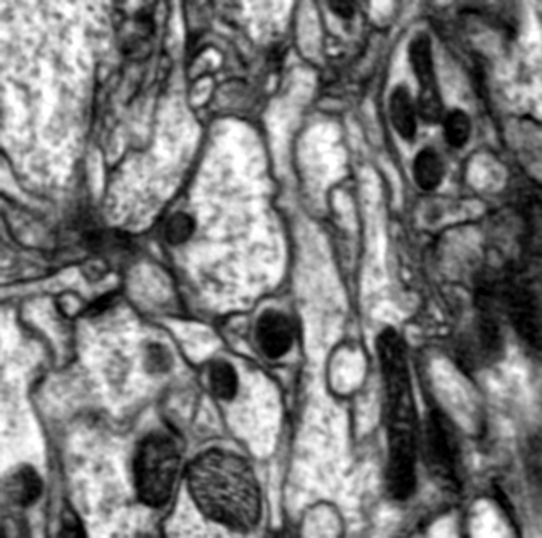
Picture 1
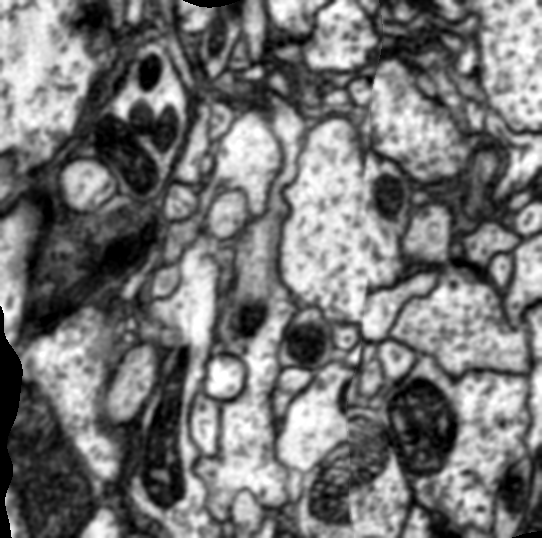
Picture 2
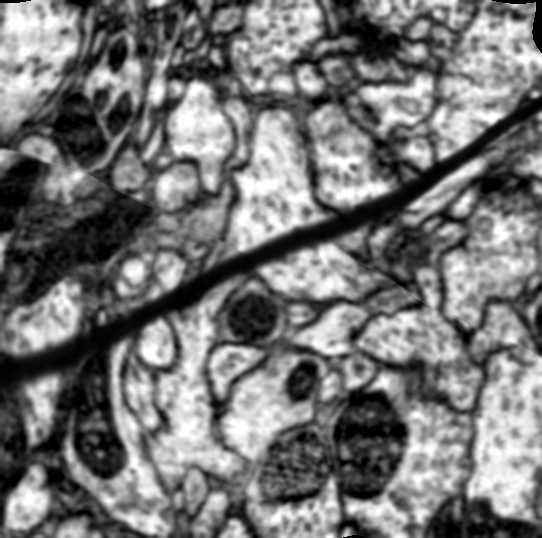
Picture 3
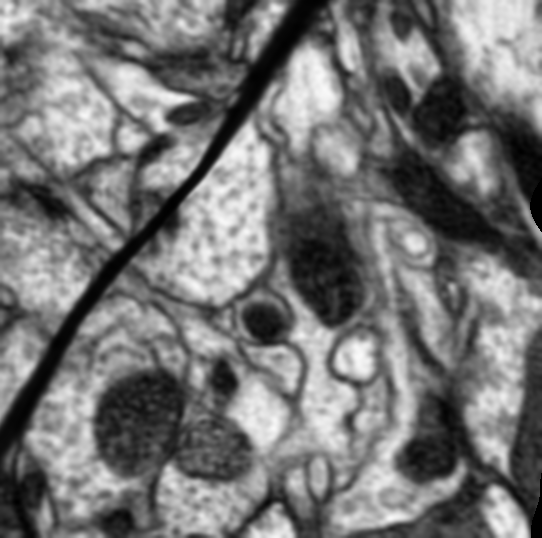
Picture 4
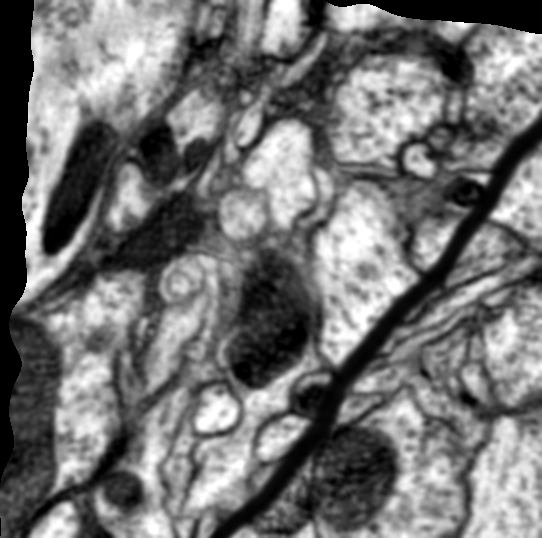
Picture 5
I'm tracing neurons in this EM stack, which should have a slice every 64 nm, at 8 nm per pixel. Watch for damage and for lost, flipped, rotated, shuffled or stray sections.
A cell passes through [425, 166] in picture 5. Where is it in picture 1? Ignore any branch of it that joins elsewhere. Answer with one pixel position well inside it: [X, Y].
[200, 92]

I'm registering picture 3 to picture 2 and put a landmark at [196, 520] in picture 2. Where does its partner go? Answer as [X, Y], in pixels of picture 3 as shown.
[140, 494]

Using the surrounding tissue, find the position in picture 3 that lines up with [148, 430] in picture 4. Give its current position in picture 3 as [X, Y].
[359, 448]

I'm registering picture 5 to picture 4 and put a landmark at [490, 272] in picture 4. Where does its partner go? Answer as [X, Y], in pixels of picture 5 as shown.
[107, 300]

